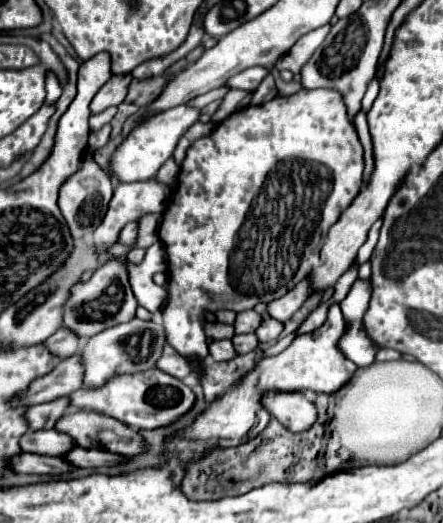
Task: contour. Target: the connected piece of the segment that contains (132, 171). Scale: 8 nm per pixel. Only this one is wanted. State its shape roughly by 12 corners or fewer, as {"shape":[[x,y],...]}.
{"shape":[[179,105],[141,121],[107,167],[119,183],[155,177],[199,109]]}

